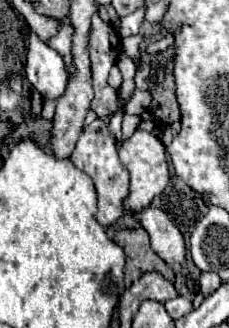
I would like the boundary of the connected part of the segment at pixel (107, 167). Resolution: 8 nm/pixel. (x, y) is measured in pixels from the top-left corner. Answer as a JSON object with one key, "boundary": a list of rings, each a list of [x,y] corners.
{"boundary":[[[95,120],[89,126],[83,128],[79,142],[71,154],[73,164],[83,170],[85,174],[89,174],[95,182],[97,188],[97,196],[99,196],[99,208],[95,214],[95,220],[101,226],[109,226],[113,224],[117,218],[121,218],[121,210],[123,210],[123,202],[129,196],[129,172],[125,170],[125,166],[121,164],[119,156],[117,156],[117,142],[111,136],[107,122],[103,120]]]}

